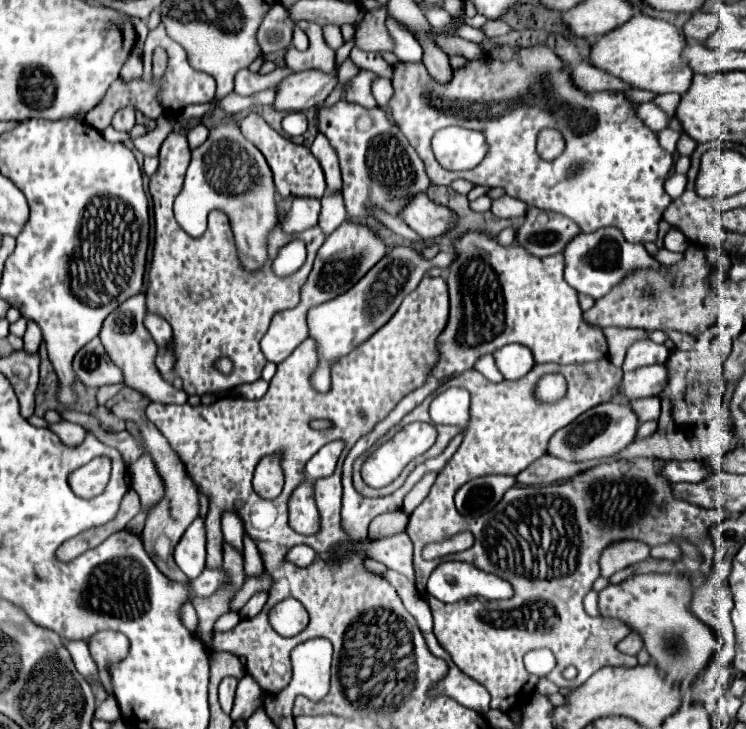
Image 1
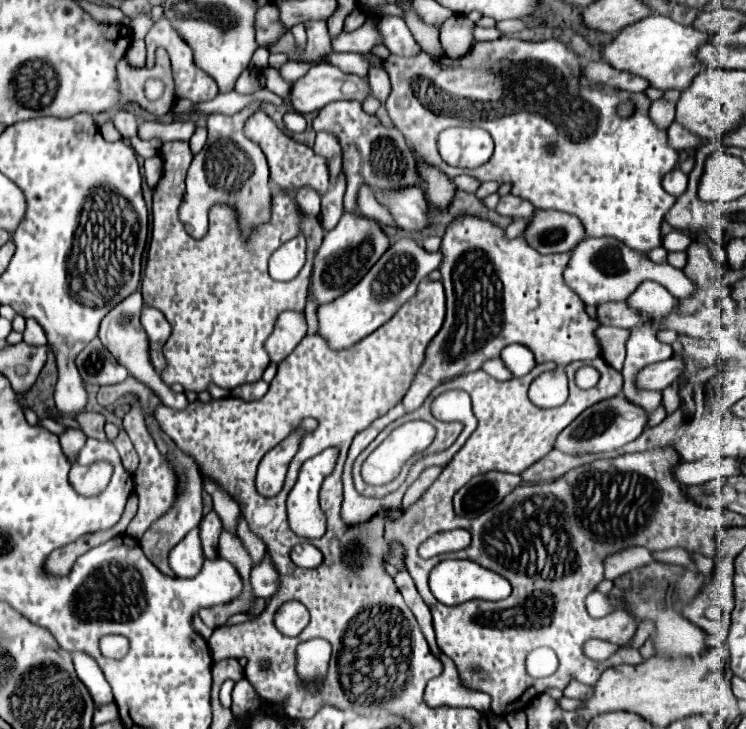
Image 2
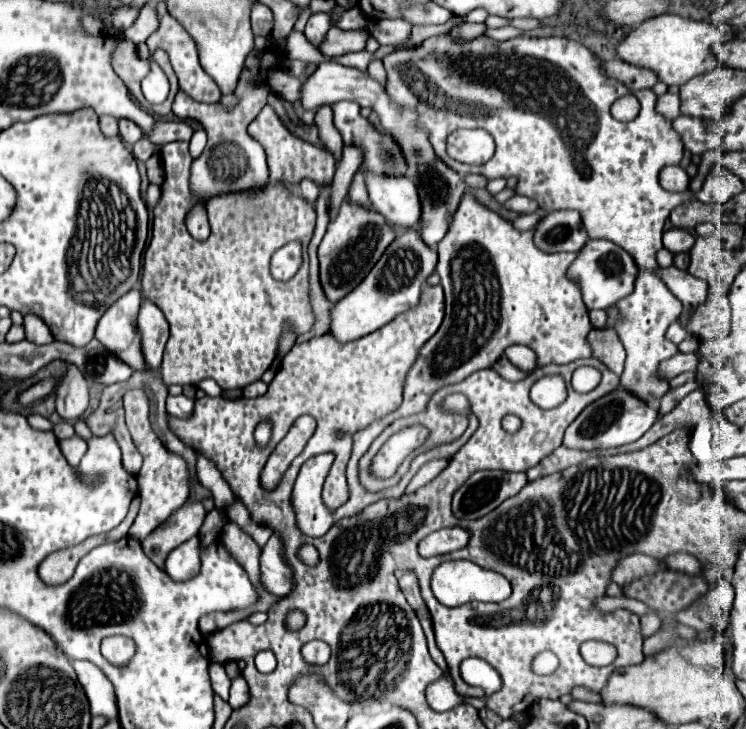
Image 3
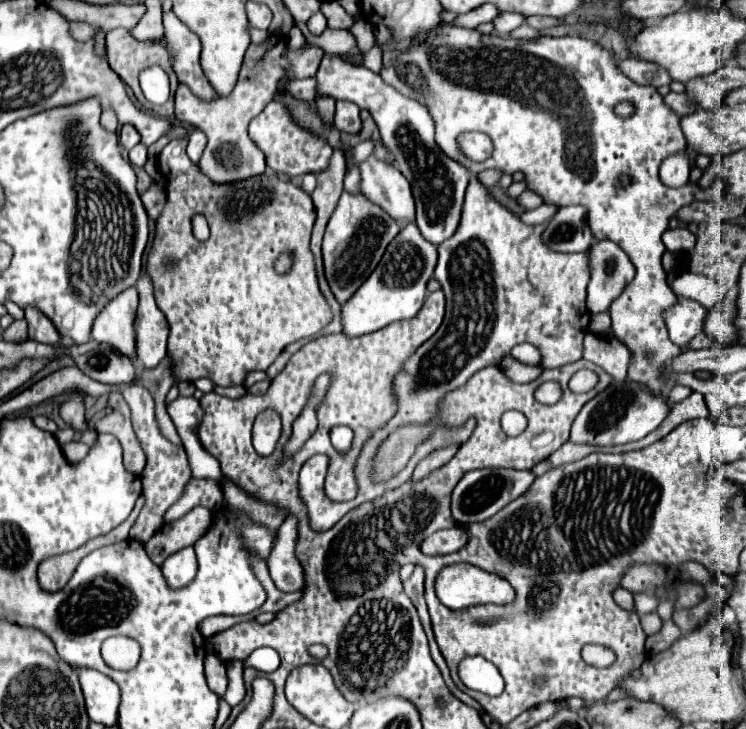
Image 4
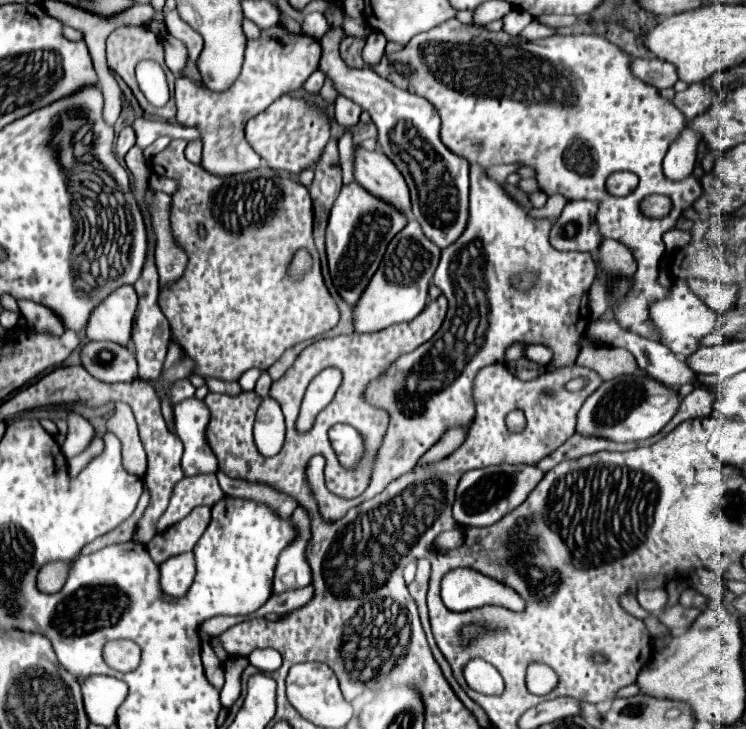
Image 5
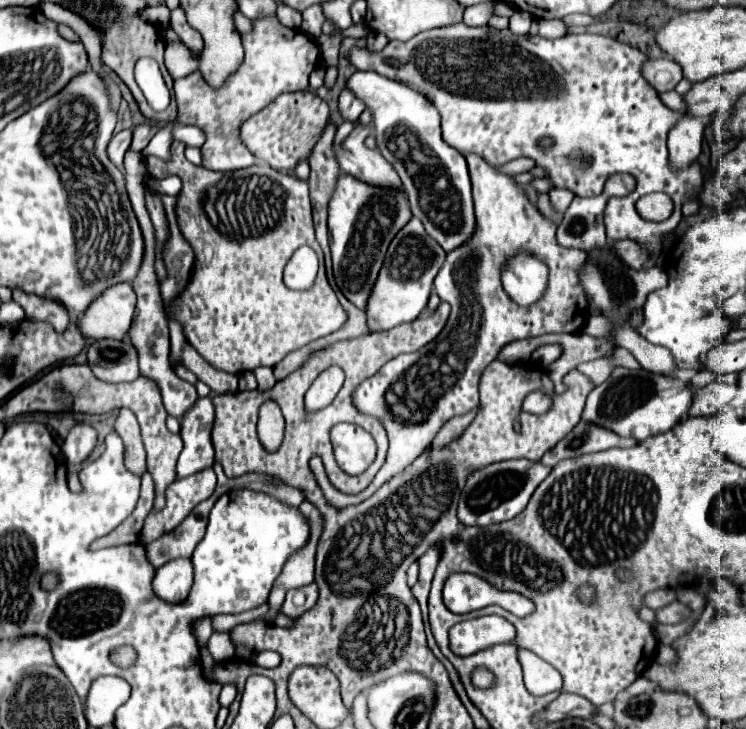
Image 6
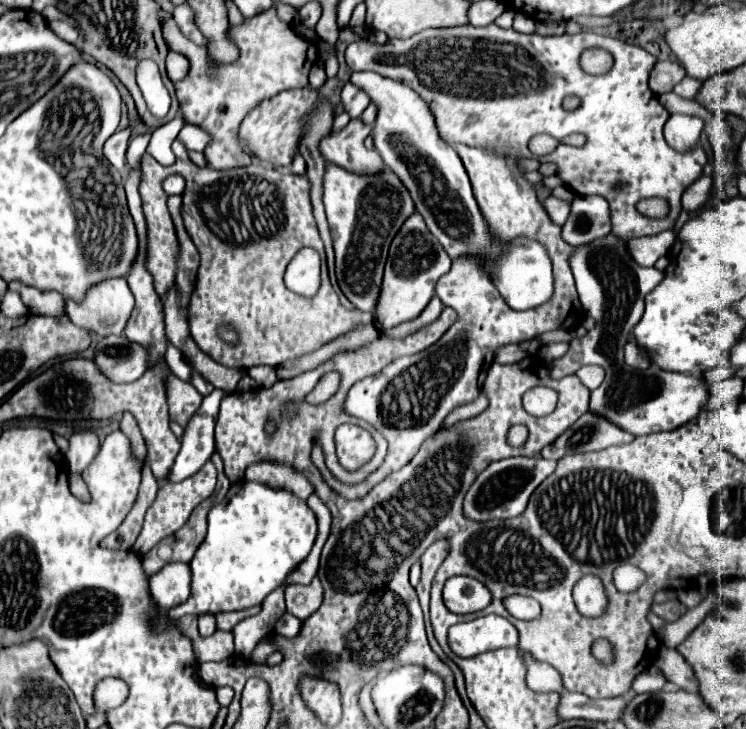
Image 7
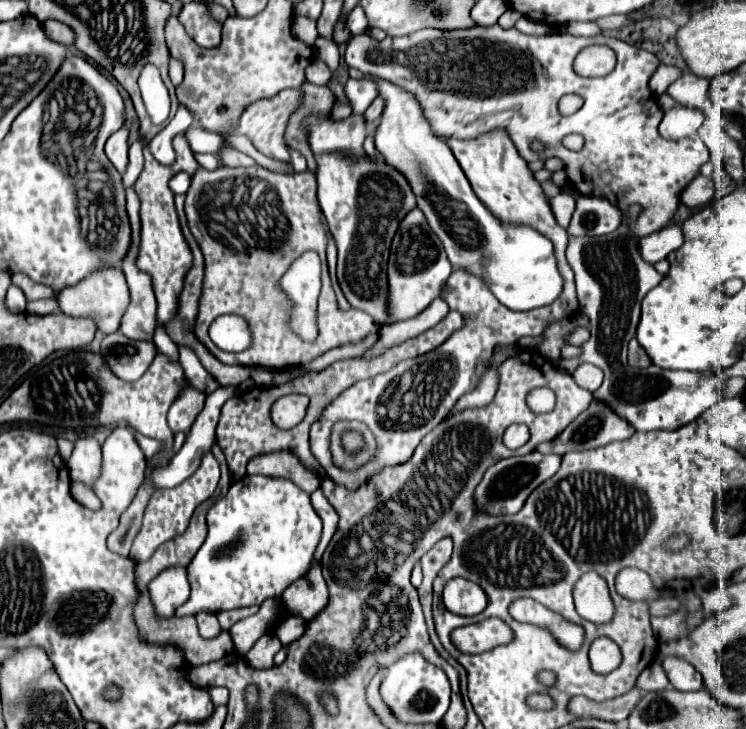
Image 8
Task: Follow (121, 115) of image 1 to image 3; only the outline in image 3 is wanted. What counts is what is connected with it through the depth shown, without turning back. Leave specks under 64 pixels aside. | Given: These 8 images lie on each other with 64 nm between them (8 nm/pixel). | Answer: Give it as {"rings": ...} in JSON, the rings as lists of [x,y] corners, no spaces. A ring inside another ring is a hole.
{"rings":[[[120,118],[118,120],[118,126],[120,126],[120,138],[122,138],[122,142],[126,146],[132,146],[134,142],[138,142],[142,138],[142,130],[132,120]]]}

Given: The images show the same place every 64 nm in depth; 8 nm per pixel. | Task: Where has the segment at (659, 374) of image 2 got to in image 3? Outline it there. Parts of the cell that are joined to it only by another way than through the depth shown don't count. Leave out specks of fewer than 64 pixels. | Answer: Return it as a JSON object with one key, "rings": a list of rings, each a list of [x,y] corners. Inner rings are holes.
{"rings":[[[678,352],[676,356],[664,360],[664,362],[658,366],[658,372],[660,372],[660,376],[662,376],[664,380],[670,382],[674,376],[678,376],[678,374],[682,374],[682,372],[696,370],[696,366],[698,366],[696,354],[680,354],[680,352]]]}

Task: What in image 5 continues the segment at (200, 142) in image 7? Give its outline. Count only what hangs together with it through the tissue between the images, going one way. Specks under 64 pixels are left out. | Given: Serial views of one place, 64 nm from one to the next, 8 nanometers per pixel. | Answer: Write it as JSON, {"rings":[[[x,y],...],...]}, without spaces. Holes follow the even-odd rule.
{"rings":[[[134,118],[132,128],[136,130],[136,146],[140,148],[150,146],[158,136],[184,138],[188,142],[200,138],[196,128],[186,128],[174,122],[162,122],[162,120],[152,120],[152,118]]]}

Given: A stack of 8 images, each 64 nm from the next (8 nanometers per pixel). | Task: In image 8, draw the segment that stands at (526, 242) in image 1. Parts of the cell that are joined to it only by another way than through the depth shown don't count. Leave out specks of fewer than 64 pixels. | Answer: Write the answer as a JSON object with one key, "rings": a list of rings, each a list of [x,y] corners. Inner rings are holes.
{"rings":[[[578,196],[576,210],[570,226],[566,228],[570,238],[580,236],[604,236],[614,232],[622,222],[622,212],[600,196]]]}

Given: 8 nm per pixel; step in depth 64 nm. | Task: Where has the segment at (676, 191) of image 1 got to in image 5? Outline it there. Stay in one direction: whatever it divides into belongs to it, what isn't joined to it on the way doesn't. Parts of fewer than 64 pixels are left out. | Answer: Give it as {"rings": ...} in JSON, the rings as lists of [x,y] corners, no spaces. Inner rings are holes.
{"rings":[[[684,128],[684,132],[680,134],[680,140],[676,140],[676,144],[672,144],[672,148],[668,150],[668,154],[662,162],[662,170],[668,180],[678,182],[692,174],[694,164],[696,164],[698,142],[700,142],[700,138],[696,136],[696,132],[692,132],[690,128]]]}

